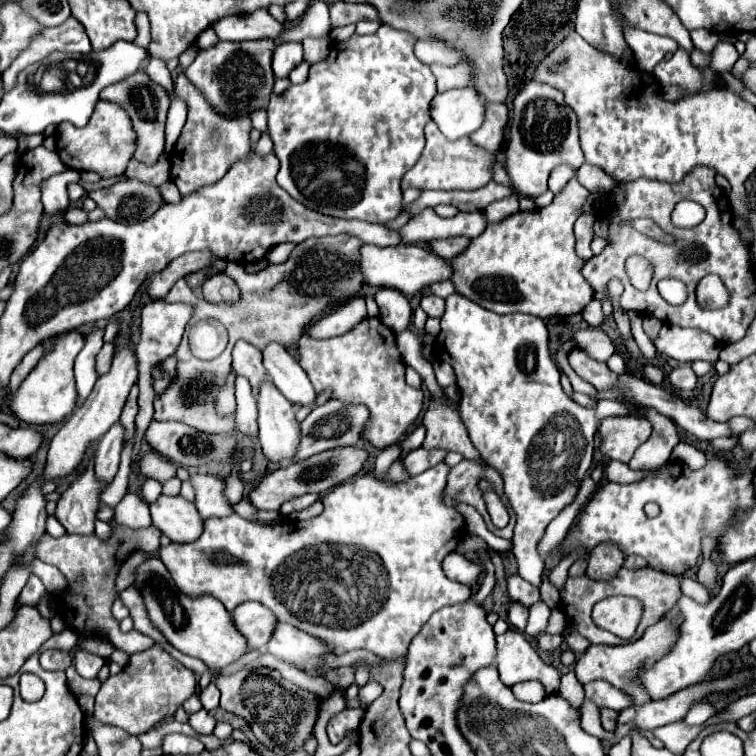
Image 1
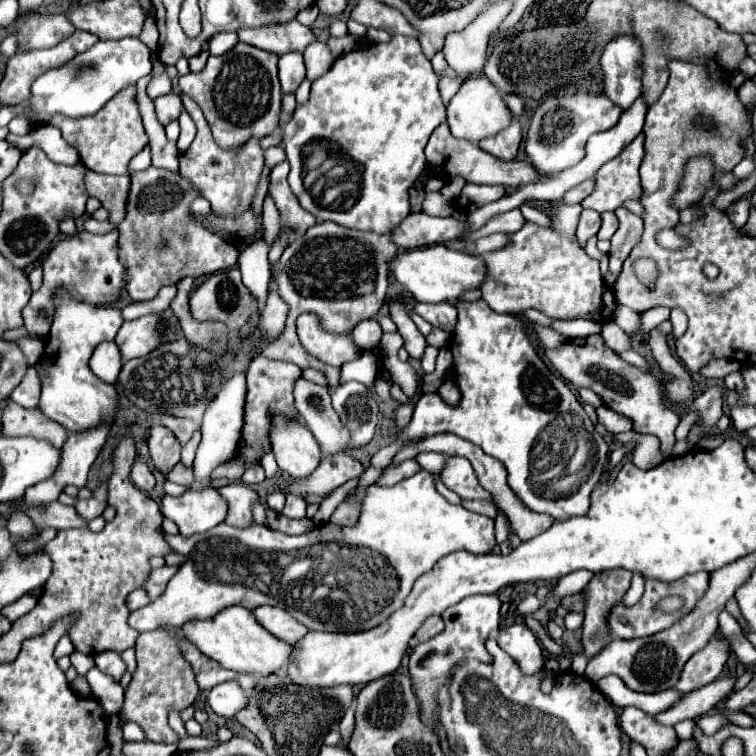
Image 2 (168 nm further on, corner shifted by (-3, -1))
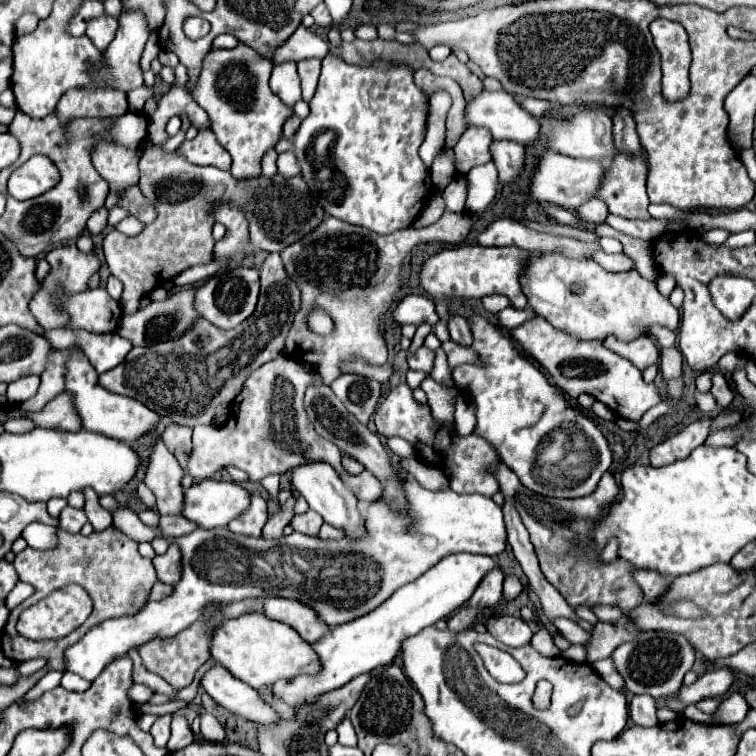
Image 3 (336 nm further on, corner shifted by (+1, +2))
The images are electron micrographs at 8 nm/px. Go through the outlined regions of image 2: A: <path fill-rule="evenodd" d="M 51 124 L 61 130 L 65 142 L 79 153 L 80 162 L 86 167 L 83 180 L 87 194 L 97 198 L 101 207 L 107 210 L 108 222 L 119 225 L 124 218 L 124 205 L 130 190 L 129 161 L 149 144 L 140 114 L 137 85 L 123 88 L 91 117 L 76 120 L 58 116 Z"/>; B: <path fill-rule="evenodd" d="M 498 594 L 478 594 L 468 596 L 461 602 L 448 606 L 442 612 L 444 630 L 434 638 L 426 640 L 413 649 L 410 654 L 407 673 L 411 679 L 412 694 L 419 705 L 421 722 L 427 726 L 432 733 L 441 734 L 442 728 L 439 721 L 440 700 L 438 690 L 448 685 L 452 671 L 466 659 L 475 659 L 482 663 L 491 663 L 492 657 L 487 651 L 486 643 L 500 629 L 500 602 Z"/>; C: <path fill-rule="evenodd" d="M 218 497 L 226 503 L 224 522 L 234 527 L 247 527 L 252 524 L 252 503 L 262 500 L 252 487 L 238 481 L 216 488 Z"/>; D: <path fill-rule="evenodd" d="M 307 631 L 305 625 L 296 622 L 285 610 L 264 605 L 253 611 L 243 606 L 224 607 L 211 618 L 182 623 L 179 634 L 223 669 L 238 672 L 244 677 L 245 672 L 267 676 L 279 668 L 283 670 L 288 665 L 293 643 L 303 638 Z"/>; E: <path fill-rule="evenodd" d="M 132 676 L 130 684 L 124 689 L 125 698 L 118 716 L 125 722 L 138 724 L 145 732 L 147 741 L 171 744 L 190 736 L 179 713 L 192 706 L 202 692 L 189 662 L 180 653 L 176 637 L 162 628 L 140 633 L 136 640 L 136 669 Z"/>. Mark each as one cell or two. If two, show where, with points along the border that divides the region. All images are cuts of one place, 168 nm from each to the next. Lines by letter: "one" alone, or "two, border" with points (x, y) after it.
A: two, border (86, 169), (93, 169), (105, 174), (128, 175)
B: one
C: one
D: two, border (252, 611), (251, 613), (255, 620), (264, 629), (279, 640), (292, 644)
E: two, border (179, 712), (172, 710), (167, 716), (168, 726), (178, 739)

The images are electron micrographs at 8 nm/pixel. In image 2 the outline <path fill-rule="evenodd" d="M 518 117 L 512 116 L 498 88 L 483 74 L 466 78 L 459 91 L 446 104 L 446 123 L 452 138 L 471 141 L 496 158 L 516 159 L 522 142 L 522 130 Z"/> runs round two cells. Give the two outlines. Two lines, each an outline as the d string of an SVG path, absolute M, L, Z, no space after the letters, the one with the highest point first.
M483 74L466 78L459 91L446 104L446 123L452 138L471 141L475 144L504 130L510 120L512 115L505 105L502 93Z
M512 116L512 120L504 130L481 140L478 146L501 160L516 159L523 134L519 121L518 117Z

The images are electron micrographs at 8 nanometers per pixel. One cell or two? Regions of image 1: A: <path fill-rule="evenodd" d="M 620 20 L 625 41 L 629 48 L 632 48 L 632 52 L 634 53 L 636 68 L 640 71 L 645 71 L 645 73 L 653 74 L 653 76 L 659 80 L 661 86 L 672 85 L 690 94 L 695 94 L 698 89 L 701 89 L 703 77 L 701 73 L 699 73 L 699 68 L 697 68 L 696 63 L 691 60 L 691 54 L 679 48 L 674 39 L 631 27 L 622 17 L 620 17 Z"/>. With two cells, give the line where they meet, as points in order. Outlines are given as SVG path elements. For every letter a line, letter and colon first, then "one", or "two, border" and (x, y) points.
A: two, border (678, 48), (665, 57), (654, 68), (653, 73)

